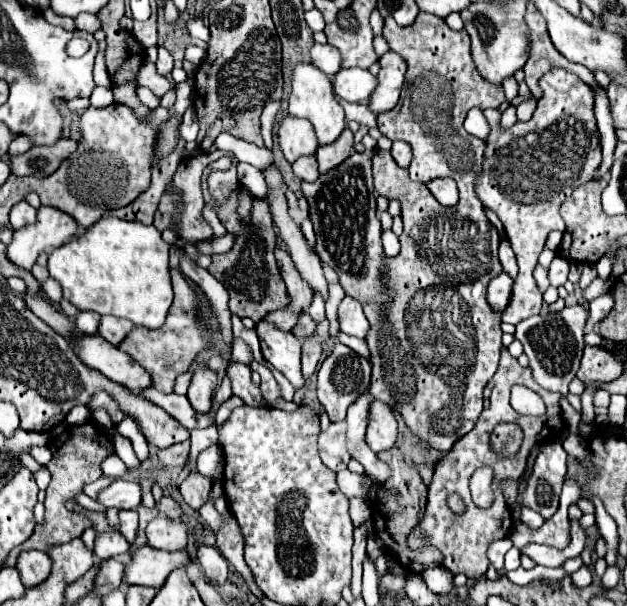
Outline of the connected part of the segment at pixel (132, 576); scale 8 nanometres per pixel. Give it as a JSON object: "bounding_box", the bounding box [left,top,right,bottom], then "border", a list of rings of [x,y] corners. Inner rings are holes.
{"bounding_box":[123,545,189,589],"border":[[[149,545],[139,547],[125,565],[123,587],[147,585],[159,589],[173,569],[185,567],[187,563],[189,563],[189,555],[185,551],[169,553],[169,551],[157,551]]]}

